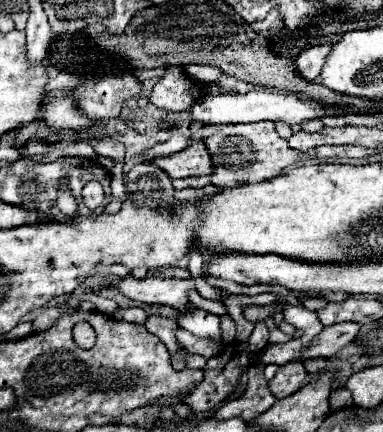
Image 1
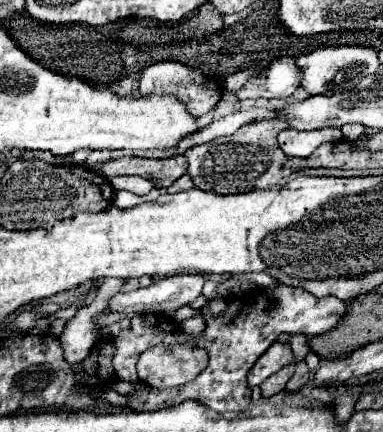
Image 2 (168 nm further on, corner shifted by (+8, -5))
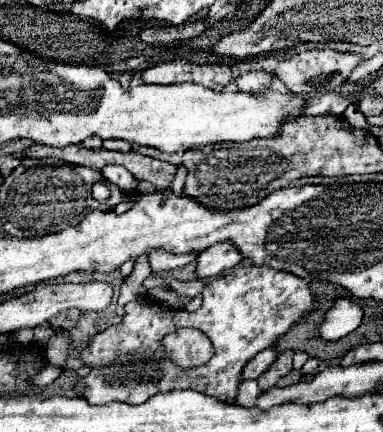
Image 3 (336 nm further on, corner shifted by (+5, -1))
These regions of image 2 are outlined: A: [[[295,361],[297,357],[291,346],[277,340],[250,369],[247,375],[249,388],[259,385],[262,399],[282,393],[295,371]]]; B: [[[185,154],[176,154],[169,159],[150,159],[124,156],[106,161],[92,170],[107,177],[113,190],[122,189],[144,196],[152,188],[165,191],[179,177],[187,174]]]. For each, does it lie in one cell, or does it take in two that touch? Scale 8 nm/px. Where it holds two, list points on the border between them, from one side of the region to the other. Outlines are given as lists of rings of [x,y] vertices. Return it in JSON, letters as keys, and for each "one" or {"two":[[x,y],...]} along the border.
{"A":{"two":[[293,364],[287,364],[270,374],[260,385]]},"B":{"two":[[109,180],[118,175],[136,175],[143,176],[153,186]]}}

